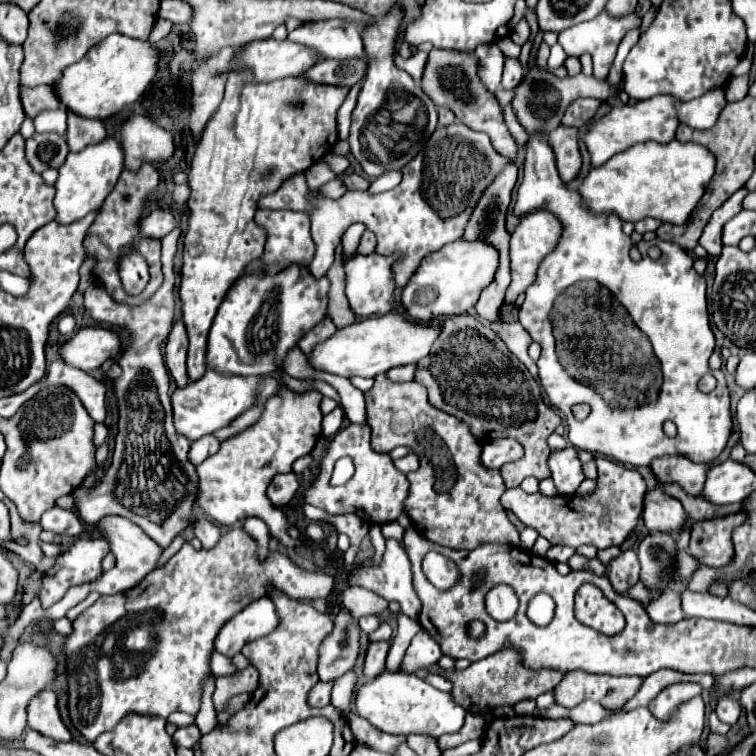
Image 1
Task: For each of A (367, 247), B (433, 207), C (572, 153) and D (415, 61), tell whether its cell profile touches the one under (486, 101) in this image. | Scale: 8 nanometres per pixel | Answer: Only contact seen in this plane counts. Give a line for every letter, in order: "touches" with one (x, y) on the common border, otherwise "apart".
A: apart
B: touches (489, 139)
C: apart
D: touches (424, 68)

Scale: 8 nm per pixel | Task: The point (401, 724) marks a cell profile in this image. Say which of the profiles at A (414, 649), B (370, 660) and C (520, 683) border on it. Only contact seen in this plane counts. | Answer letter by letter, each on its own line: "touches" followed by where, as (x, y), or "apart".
A: touches (406, 672)
B: touches (377, 675)
C: touches (457, 702)

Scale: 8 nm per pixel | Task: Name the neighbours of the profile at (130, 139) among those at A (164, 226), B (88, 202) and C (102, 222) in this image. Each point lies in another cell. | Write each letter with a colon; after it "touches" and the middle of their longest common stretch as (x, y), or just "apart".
A: apart
B: touches (122, 151)
C: touches (140, 167)

